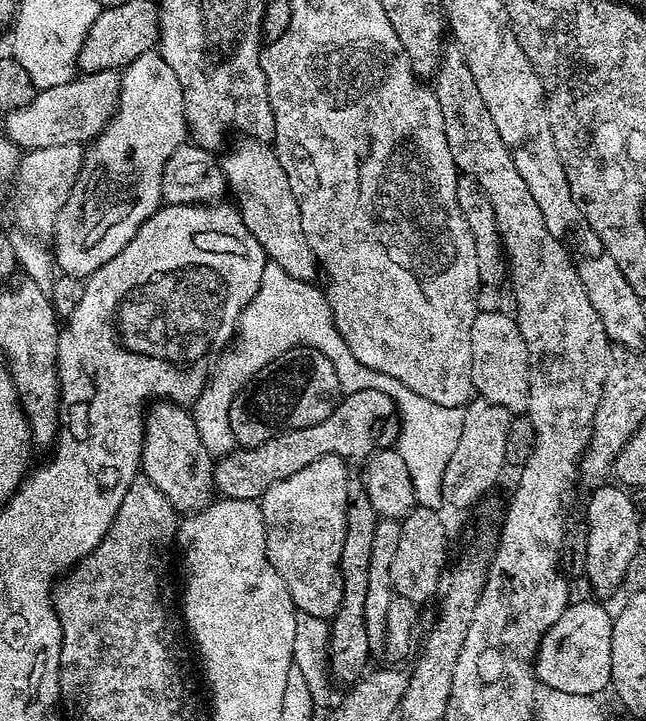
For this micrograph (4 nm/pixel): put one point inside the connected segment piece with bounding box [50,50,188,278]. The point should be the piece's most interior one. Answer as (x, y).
(120, 184)

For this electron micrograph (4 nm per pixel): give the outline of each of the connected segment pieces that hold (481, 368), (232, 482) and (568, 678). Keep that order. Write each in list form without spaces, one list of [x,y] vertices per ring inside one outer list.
[[[477,311],[470,330],[470,374],[475,395],[502,406],[509,414],[520,414],[528,406],[528,351],[515,315]]]
[[[358,390],[349,392],[318,426],[295,428],[289,432],[277,432],[262,446],[253,448],[237,447],[236,451],[219,457],[212,470],[212,483],[215,491],[225,500],[259,501],[274,482],[298,474],[302,466],[318,462],[323,456],[361,456],[367,458],[381,448],[395,445],[400,435],[400,418],[396,404],[380,390]]]
[[[595,599],[569,603],[568,609],[546,630],[536,652],[536,678],[545,689],[562,690],[562,694],[582,694],[599,697],[603,688],[612,683],[612,645],[613,613],[607,612]]]

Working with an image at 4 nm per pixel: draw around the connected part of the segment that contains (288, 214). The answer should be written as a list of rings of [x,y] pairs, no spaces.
[[[252,138],[241,141],[233,152],[223,153],[224,160],[222,156],[219,165],[224,171],[227,191],[230,196],[232,192],[231,199],[239,207],[246,230],[258,238],[258,246],[262,246],[265,257],[271,263],[282,266],[290,278],[315,281],[316,272],[318,276],[316,255],[314,250],[310,250],[310,242],[306,242],[306,234],[302,234],[298,198],[294,198],[294,190],[290,190],[290,178],[286,178],[282,162],[278,162],[275,151],[267,143]]]

